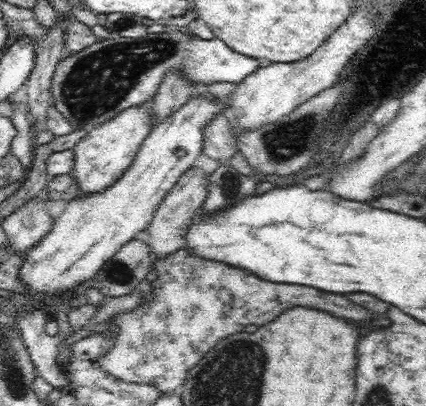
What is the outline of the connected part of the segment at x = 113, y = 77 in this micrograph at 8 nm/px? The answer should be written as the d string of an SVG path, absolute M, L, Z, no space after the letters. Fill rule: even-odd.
M171 29L167 32L146 33L142 38L100 39L92 46L76 52L56 64L56 73L52 82L52 97L54 107L64 115L73 129L86 129L89 131L100 126L123 110L142 103L150 103L151 98L158 92L166 74L183 76L189 84L214 82L242 83L244 78L255 72L260 66L258 59L248 58L231 50L222 40L202 40L182 30Z

